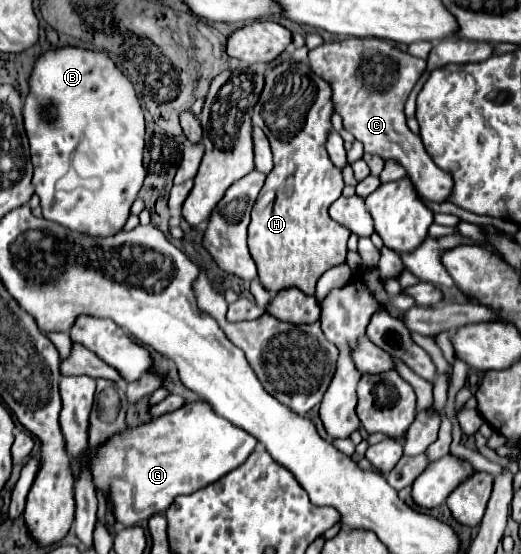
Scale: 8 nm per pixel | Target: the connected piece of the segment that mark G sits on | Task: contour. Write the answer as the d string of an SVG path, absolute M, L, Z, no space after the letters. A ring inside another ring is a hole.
M198 399L194 403L186 403L184 407L168 415L152 419L136 429L126 429L124 433L112 437L106 445L102 445L98 453L92 451L94 485L100 487L106 495L110 493L118 523L130 527L150 519L156 513L164 513L172 505L174 497L198 491L204 485L210 485L216 479L230 473L232 469L240 467L250 457L250 453L254 453L256 445L258 445L256 437L252 437L244 429L238 429L230 421L224 421L212 411L208 401Z

